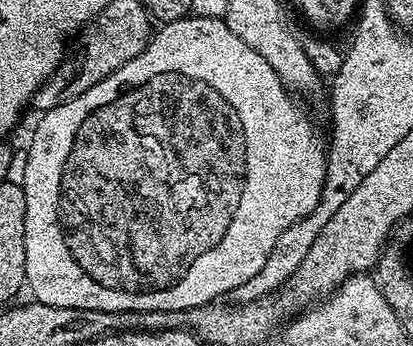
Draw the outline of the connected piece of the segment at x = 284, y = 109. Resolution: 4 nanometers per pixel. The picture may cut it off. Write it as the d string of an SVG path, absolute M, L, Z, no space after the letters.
M188 16L176 22L168 22L160 25L158 29L152 33L151 43L147 45L145 52L141 52L141 56L129 60L129 64L125 64L120 70L113 72L113 76L101 80L101 84L89 88L89 92L81 92L81 96L77 96L57 108L46 111L46 113L42 115L43 119L36 124L35 131L31 134L31 143L27 146L27 163L23 166L23 178L21 177L21 185L25 192L24 246L25 272L27 273L26 285L29 287L29 290L31 288L32 292L35 293L32 294L34 301L53 304L61 308L97 308L98 310L188 310L189 308L203 306L206 302L214 302L222 299L224 296L230 295L227 294L230 290L238 291L246 282L253 280L253 276L257 276L257 272L261 272L261 268L265 268L265 264L273 252L273 244L277 244L281 232L285 232L285 228L289 228L298 218L309 216L309 212L313 212L313 208L317 208L317 200L321 200L321 188L325 184L328 151L325 149L324 143L322 146L322 144L315 139L315 130L311 127L310 120L295 107L294 100L296 101L277 76L277 72L273 72L273 68L269 64L265 64L265 60L256 50L249 48L249 44L242 42L240 38L227 27L226 21L218 18Z

